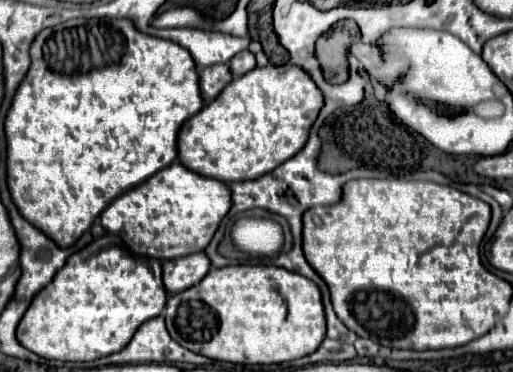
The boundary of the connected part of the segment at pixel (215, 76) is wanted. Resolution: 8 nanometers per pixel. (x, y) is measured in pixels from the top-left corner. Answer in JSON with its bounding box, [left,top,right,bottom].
[199,64,233,104]

